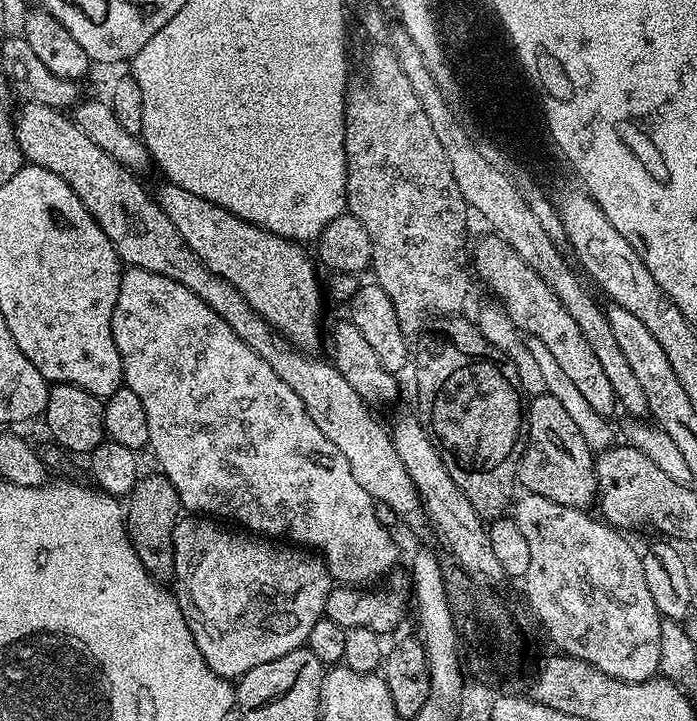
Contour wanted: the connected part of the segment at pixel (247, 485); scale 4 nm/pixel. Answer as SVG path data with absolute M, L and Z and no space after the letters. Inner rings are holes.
M128 268L120 277L120 289L118 290L118 302L114 306L112 315L112 333L114 334L114 346L118 346L118 354L122 358L122 370L124 371L124 384L138 399L142 401L142 407L146 410L146 426L150 426L150 438L148 448L156 455L160 463L159 471L178 490L178 498L181 505L189 513L203 514L208 518L221 518L225 516L228 520L237 520L241 529L252 534L263 534L268 538L280 538L285 536L285 541L296 546L303 546L308 550L315 550L322 557L332 574L333 581L344 586L368 586L371 580L379 578L383 572L391 573L396 564L400 552L392 541L392 536L380 525L380 516L376 513L377 501L373 500L362 486L358 486L354 473L350 471L350 462L318 426L314 426L310 414L306 414L306 406L302 406L302 398L270 370L270 366L260 357L257 352L250 350L234 330L223 320L218 313L210 308L194 294L182 286L182 282L176 282L174 278L166 278L162 274L154 274L150 270L141 268Z

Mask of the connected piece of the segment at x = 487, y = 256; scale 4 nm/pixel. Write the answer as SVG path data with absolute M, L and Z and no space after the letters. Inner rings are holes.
M488 234L488 237L478 241L476 248L474 244L470 252L470 260L474 265L475 275L477 272L488 283L489 290L497 296L493 297L514 322L516 329L523 335L525 332L525 337L545 343L550 349L550 354L554 354L558 366L562 366L562 371L570 377L570 382L578 386L578 391L582 394L582 398L586 398L586 403L592 409L598 410L600 416L612 418L612 415L618 412L614 389L610 386L610 381L606 378L597 355L586 342L582 330L578 328L569 311L562 306L554 290L515 253L504 239L495 234Z

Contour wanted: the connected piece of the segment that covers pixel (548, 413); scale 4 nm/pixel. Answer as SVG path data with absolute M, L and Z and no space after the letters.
M547 394L531 397L526 408L526 440L520 464L516 467L516 479L525 493L581 510L591 509L591 504L593 507L597 503L593 450L558 398Z

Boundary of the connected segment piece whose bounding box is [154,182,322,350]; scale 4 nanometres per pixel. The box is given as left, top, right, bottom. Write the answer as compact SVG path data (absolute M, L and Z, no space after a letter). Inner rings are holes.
M161 182L157 188L154 188L154 199L156 205L158 205L159 208L163 208L164 213L168 215L170 222L174 222L174 226L178 226L178 234L182 234L182 238L188 243L190 250L194 250L194 254L198 254L200 261L202 261L211 272L218 274L218 278L226 278L226 282L230 282L230 286L234 286L234 290L238 290L238 294L242 294L242 298L246 298L246 302L250 302L252 309L258 313L259 316L263 316L264 320L270 325L270 327L275 328L281 336L285 336L289 344L301 350L315 349L312 347L314 347L320 340L320 288L322 292L322 282L320 286L320 280L316 277L317 265L314 263L310 252L310 257L308 257L308 252L304 249L307 247L305 247L303 243L294 240L287 240L278 234L274 234L270 230L254 226L250 222L246 222L242 218L230 214L230 210L226 210L214 202L206 202L206 198L198 198L198 194L190 194L190 190L182 190L182 186L178 186L177 184Z

